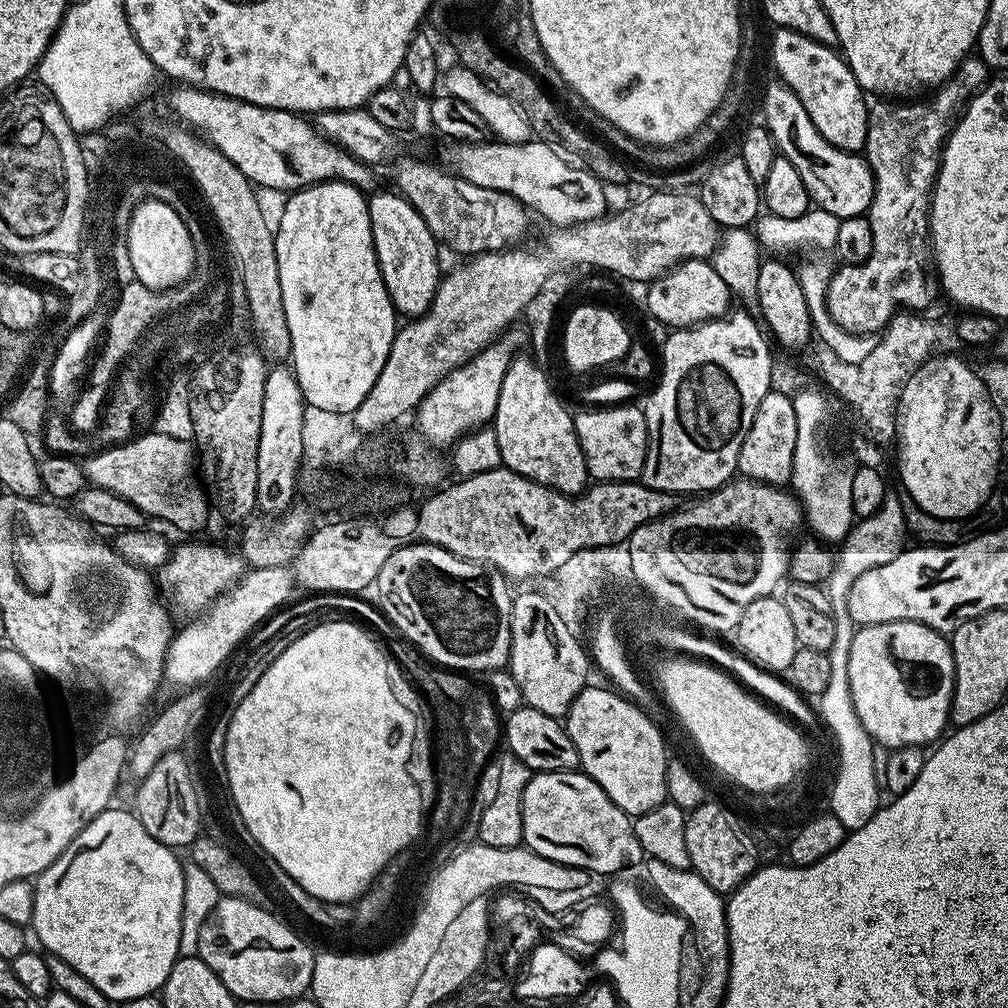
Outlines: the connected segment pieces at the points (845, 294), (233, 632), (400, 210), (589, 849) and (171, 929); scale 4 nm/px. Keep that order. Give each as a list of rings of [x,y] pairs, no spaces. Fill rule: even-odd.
[[[969,54],[966,59],[958,66],[958,70],[952,75],[951,80],[944,81],[939,88],[931,93],[932,100],[928,100],[925,104],[916,104],[920,102],[876,102],[880,104],[872,104],[868,110],[868,129],[866,130],[866,142],[864,143],[863,155],[868,161],[868,165],[876,178],[876,189],[874,190],[874,198],[872,205],[868,207],[867,217],[872,227],[872,253],[865,260],[859,262],[844,262],[840,269],[831,273],[830,279],[826,285],[824,297],[828,303],[828,312],[834,318],[834,322],[838,322],[838,326],[842,326],[842,330],[847,332],[856,332],[860,336],[876,334],[883,330],[890,323],[892,316],[901,310],[924,310],[928,303],[932,300],[932,288],[928,285],[928,272],[924,269],[924,256],[926,260],[926,241],[929,239],[930,233],[928,227],[927,211],[930,207],[932,199],[932,188],[936,185],[936,175],[940,169],[940,156],[944,152],[944,144],[948,140],[948,135],[960,115],[968,106],[969,100],[988,83],[990,79],[990,69],[986,61],[979,54]]]
[[[289,565],[251,569],[228,595],[210,604],[204,613],[189,619],[185,623],[187,625],[173,635],[164,663],[165,681],[178,685],[178,688],[192,688],[206,683],[204,681],[228,658],[231,659],[234,648],[245,637],[246,640],[262,620],[288,601],[297,588],[296,571]]]
[[[395,190],[369,195],[368,213],[372,227],[372,241],[380,277],[397,313],[404,318],[415,318],[432,305],[432,299],[442,279],[440,260],[436,257],[438,242],[426,226],[422,214],[414,210],[408,199]]]
[[[583,771],[538,772],[529,779],[524,791],[522,806],[524,823],[523,843],[542,858],[550,858],[559,864],[574,866],[585,873],[598,872],[620,874],[623,868],[632,868],[645,859],[638,838],[632,829],[632,820],[597,786]]]
[[[110,806],[105,812],[98,814],[98,818],[94,818],[89,822],[74,838],[74,842],[70,842],[70,846],[66,846],[64,853],[45,872],[41,872],[39,876],[35,877],[34,914],[32,915],[30,925],[34,936],[34,931],[36,931],[36,936],[40,939],[41,944],[39,944],[39,947],[45,953],[62,958],[62,962],[74,966],[74,970],[78,970],[78,974],[82,974],[82,978],[89,980],[110,1002],[151,996],[163,989],[170,970],[174,967],[180,956],[182,886],[184,885],[184,864],[182,860],[176,857],[179,855],[162,842],[158,842],[150,834],[146,834],[146,830],[142,826],[142,822],[137,818],[135,811],[128,809],[127,812],[124,808],[116,807]]]

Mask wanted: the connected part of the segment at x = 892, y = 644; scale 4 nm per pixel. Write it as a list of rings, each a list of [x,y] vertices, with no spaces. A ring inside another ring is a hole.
[[[895,620],[889,624],[866,624],[857,627],[856,637],[850,646],[848,673],[850,674],[850,694],[854,702],[854,710],[858,710],[858,722],[862,722],[866,734],[871,736],[881,749],[883,749],[882,747],[884,750],[891,750],[909,746],[932,746],[945,735],[944,727],[949,727],[952,715],[952,691],[954,690],[954,658],[951,643],[946,639],[945,633],[935,632],[933,628],[927,628],[924,624],[913,620]]]

